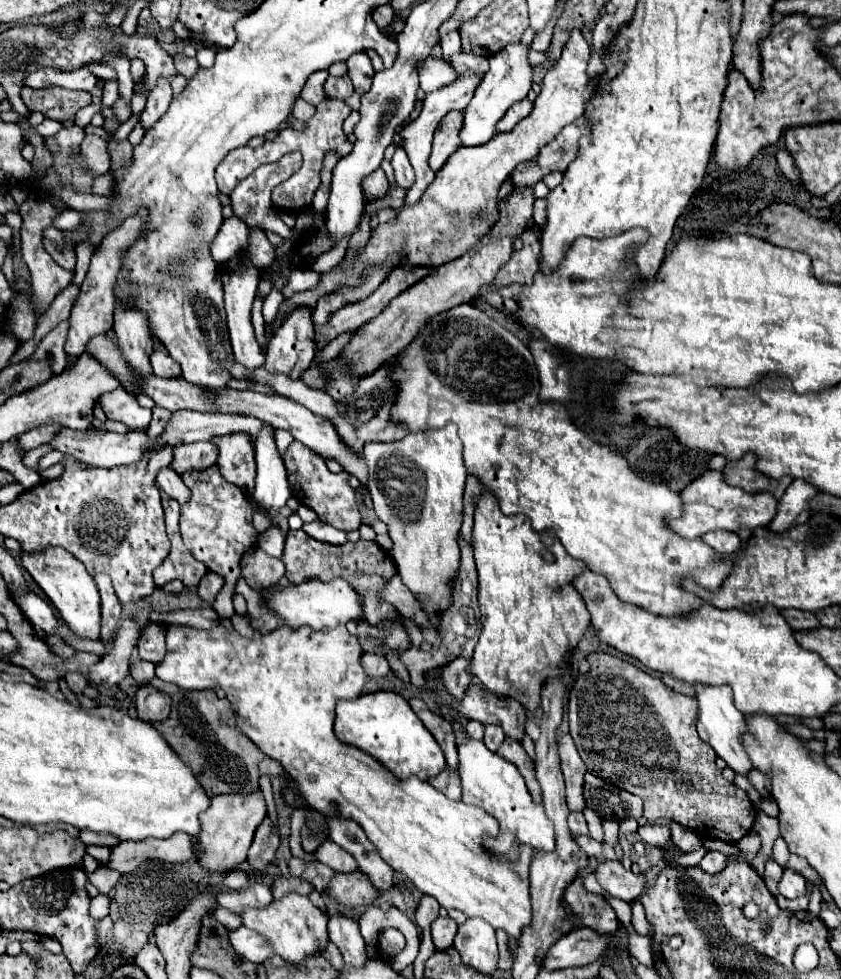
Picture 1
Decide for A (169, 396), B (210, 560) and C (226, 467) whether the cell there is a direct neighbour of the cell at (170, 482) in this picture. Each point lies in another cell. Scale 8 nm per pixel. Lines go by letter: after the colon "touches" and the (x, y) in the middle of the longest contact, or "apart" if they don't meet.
A: apart
B: touches (186, 487)
C: apart

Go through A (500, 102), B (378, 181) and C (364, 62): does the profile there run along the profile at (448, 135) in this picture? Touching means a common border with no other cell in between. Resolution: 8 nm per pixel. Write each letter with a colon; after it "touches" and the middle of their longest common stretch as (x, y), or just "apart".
A: touches (460, 129)
B: apart
C: apart

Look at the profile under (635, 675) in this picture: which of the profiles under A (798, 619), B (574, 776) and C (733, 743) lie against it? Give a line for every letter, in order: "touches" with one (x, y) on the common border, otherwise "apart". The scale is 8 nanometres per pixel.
A: apart
B: touches (577, 751)
C: touches (697, 731)

